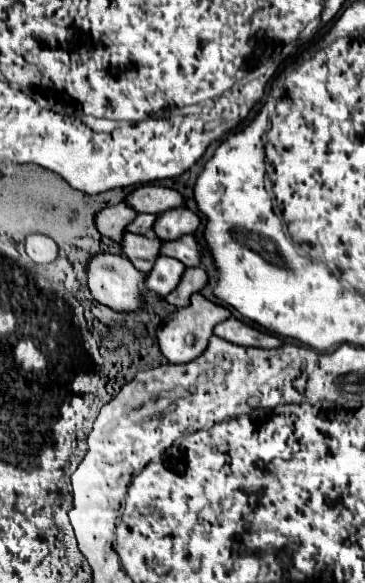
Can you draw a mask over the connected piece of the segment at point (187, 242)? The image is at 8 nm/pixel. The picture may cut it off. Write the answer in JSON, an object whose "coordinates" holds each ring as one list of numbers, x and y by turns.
{"coordinates":[[183,236,179,240,171,240,171,242,163,242,161,246,161,254,163,256,171,256,181,260,185,266,201,266,201,258,203,258,203,248,201,244,193,238,193,236]]}

